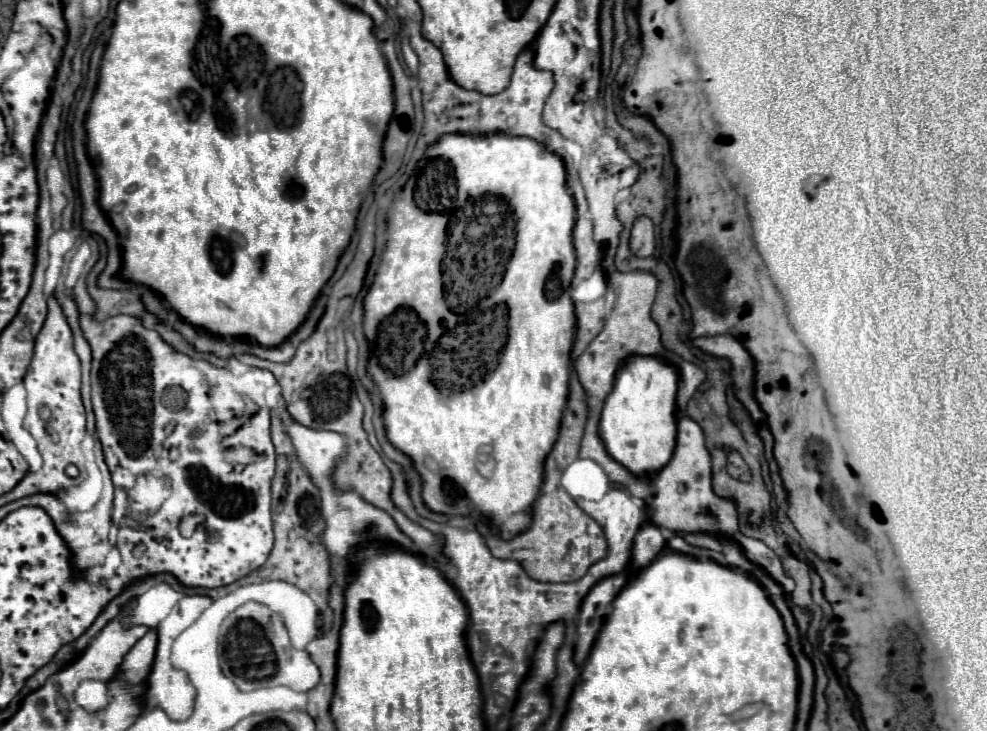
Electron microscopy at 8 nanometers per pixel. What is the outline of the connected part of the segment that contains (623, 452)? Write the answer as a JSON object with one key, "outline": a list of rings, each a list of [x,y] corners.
{"outline":[[[628,358],[616,374],[614,388],[608,394],[600,414],[598,430],[606,452],[638,478],[660,472],[672,458],[676,442],[676,390],[678,372],[660,358]]]}

